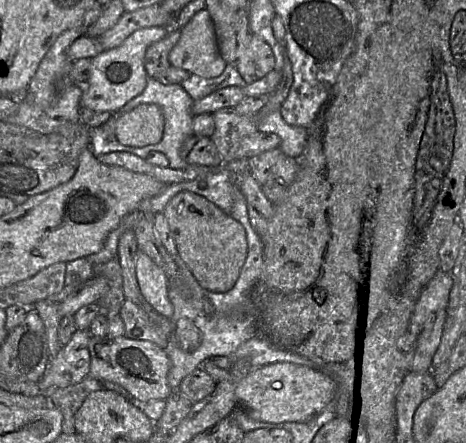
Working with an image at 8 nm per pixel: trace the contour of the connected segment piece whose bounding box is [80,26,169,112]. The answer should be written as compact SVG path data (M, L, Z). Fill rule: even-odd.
M152 26L133 32L119 46L104 50L92 59L90 76L84 86L80 105L95 111L117 112L129 101L140 95L146 87L148 75L144 60L147 48L165 38L167 27Z

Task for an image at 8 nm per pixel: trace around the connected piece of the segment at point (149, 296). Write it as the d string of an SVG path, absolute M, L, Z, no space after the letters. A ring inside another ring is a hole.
M138 250L135 257L135 273L139 290L144 299L161 315L170 318L173 306L168 297L168 279L165 271L156 265L144 252Z

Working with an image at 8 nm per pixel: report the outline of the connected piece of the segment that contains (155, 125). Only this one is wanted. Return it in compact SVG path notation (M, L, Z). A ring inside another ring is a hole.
M141 104L118 116L114 131L125 146L141 148L157 144L163 137L164 115L155 104Z

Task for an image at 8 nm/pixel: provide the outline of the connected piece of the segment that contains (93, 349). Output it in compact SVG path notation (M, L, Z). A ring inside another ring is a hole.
M125 335L109 339L91 336L88 343L90 370L88 376L100 382L120 385L135 398L134 405L140 407L151 400L165 400L173 390L168 383L170 360L165 349L156 344Z

